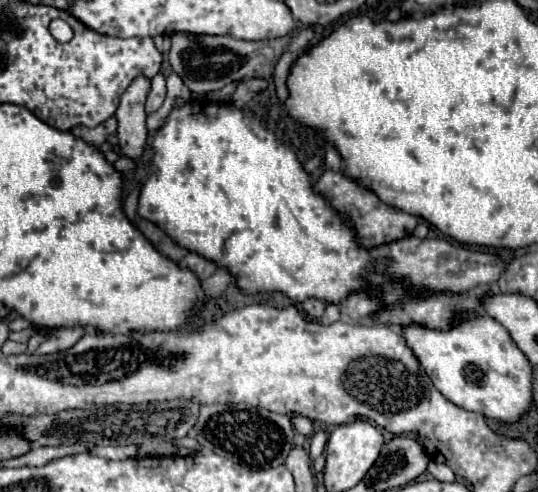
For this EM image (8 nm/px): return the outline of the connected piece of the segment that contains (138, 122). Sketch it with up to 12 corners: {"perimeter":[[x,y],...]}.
{"perimeter":[[136,77],[114,113],[120,153],[138,165],[148,139],[150,79]]}

